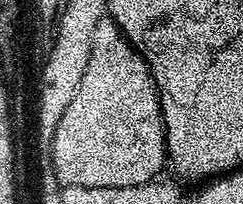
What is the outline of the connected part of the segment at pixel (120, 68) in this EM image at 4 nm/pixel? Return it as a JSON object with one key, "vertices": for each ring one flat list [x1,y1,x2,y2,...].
{"vertices":[[106,17,100,19,95,25,95,33,91,37,91,57,87,60,87,70,79,81,79,89,75,97,71,97,71,105,63,109,63,117,59,117,59,125,55,129,55,137,52,145,53,169,61,185,67,187,130,187,131,185,143,185,154,182,161,170,167,167,167,152,165,149,165,118,161,116,161,96,157,94,157,86,153,80,153,74,149,72,149,66,128,39,122,35,117,24]]}

